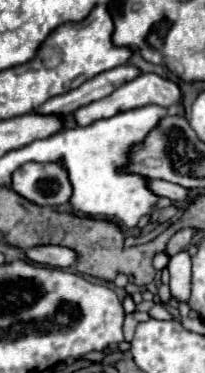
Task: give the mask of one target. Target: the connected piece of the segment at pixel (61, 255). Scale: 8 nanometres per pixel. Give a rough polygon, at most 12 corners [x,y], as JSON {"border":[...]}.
{"border":[[58,245],[24,251],[34,263],[72,267],[74,251]]}

